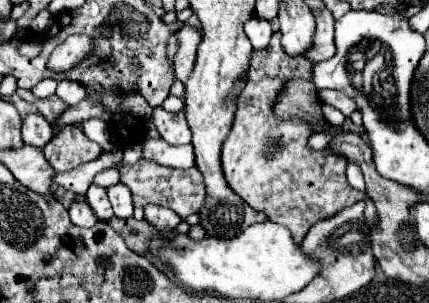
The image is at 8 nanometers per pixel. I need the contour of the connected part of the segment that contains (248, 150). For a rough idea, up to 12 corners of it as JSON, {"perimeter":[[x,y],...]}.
{"perimeter":[[280,33],[252,53],[222,147],[228,185],[288,227],[358,201],[346,159],[314,151],[312,123],[272,109],[308,61],[284,55]]}

